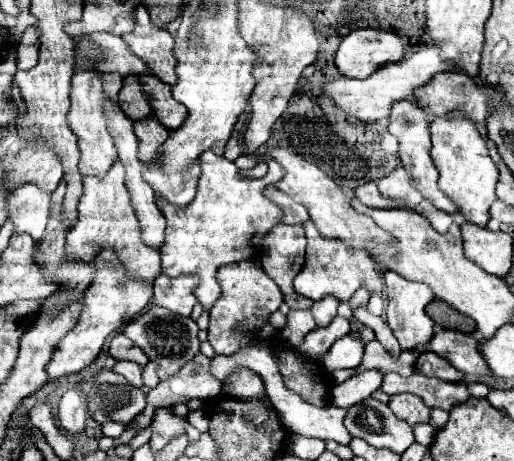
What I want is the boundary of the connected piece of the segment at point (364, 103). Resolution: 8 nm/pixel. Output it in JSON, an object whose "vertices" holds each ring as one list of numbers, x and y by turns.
{"vertices":[[433,44,423,46,419,52,405,56,401,62,381,66,365,80,351,80,351,78,337,78,323,86,323,94,335,102,341,110,355,116,359,122,373,122,383,120,389,114,389,108,395,100,413,100,413,90,425,86,437,72,455,70,455,64,439,60,439,52]]}

